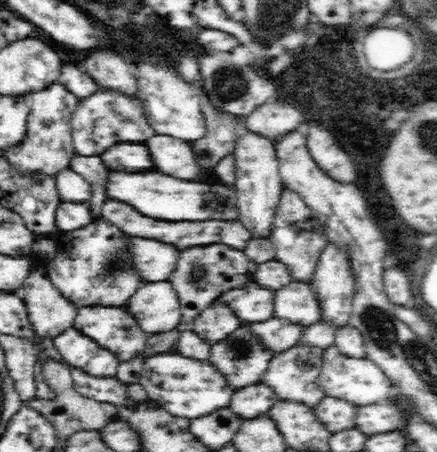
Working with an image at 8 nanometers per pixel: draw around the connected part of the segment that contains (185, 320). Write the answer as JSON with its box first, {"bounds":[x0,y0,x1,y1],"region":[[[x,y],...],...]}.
{"bounds":[116,245,257,384],"region":[[[209,245],[209,247],[191,247],[181,251],[181,263],[177,263],[177,273],[171,275],[169,281],[172,282],[174,290],[177,292],[181,306],[181,321],[177,323],[177,329],[172,331],[150,334],[147,349],[137,357],[127,363],[121,363],[118,367],[116,377],[130,384],[139,384],[141,379],[141,365],[147,357],[157,355],[157,353],[167,353],[173,351],[182,331],[189,331],[194,327],[197,315],[209,307],[220,294],[226,291],[245,286],[253,281],[253,273],[257,271],[257,263],[249,261],[249,257],[243,251],[235,251],[227,245]]]}

